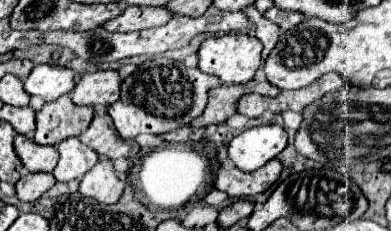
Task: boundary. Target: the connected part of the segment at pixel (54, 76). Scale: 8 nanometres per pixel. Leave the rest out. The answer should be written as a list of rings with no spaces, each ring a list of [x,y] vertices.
[[[36,65],[24,81],[24,89],[30,95],[42,97],[44,101],[54,101],[70,93],[76,85],[76,73],[60,65]]]

